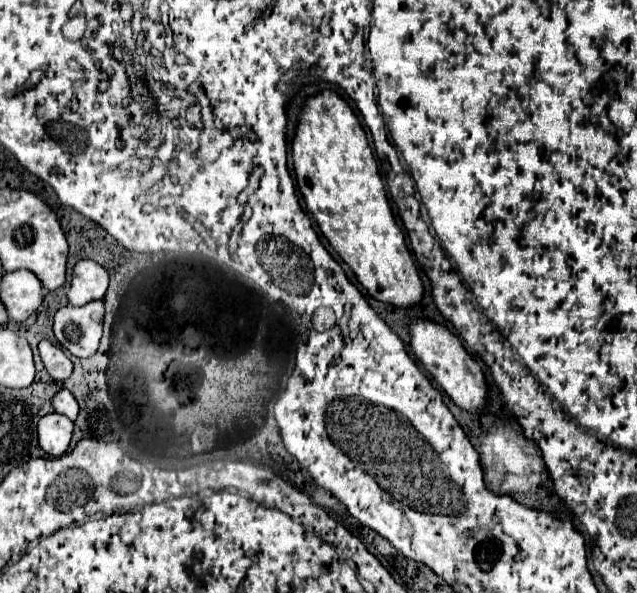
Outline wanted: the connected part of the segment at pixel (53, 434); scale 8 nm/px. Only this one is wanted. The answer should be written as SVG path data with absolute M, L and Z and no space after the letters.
M53 412L39 420L37 432L39 432L39 446L49 456L57 458L57 456L65 454L69 448L69 442L73 436L73 422L67 420L67 416Z

